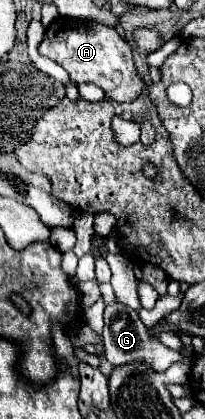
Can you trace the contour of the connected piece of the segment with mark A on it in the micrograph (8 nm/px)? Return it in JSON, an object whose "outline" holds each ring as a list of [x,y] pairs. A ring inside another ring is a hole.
{"outline":[[[58,17],[46,29],[38,53],[62,65],[74,83],[94,83],[106,93],[108,99],[118,103],[134,101],[144,87],[134,69],[132,49],[128,41],[122,39],[114,27],[96,21],[76,21],[76,19]]]}

